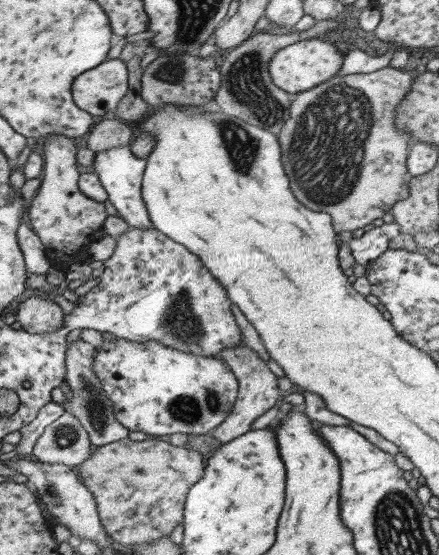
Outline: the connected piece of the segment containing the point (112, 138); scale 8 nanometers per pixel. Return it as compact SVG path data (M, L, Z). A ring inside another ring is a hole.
M107 118L99 121L86 138L86 147L92 152L130 144L130 128L118 120Z

